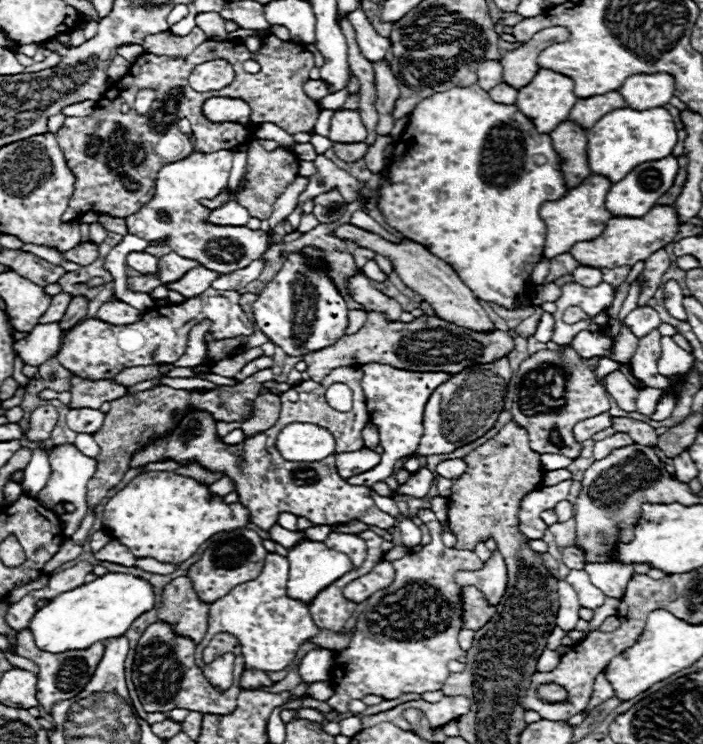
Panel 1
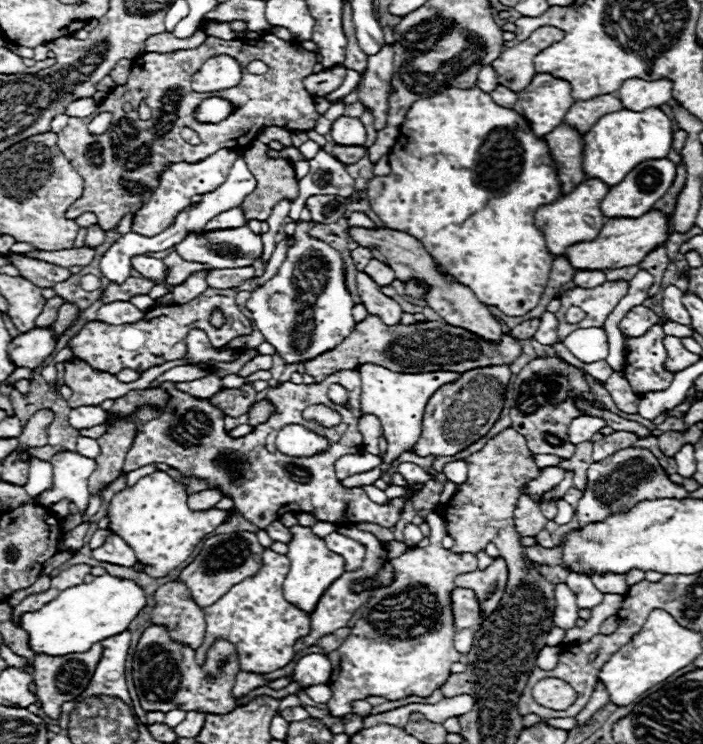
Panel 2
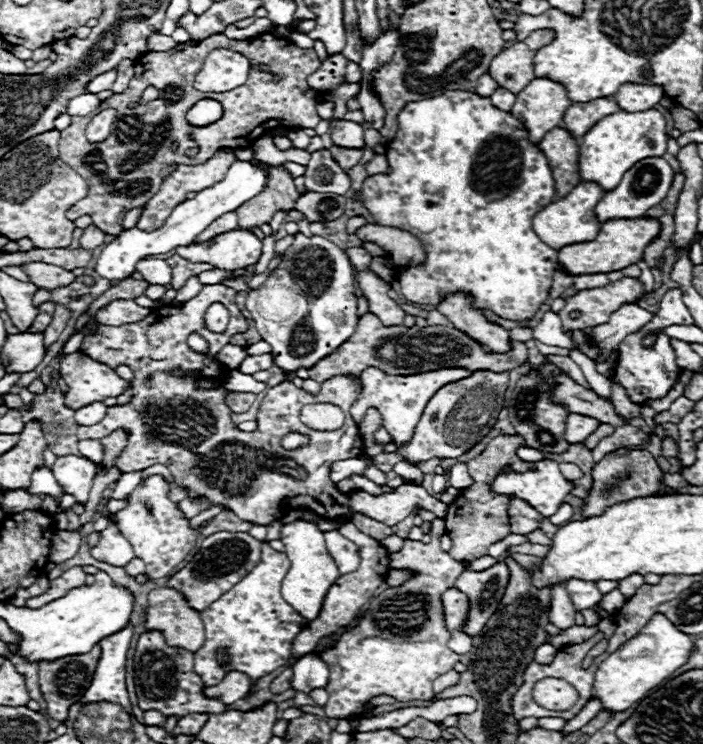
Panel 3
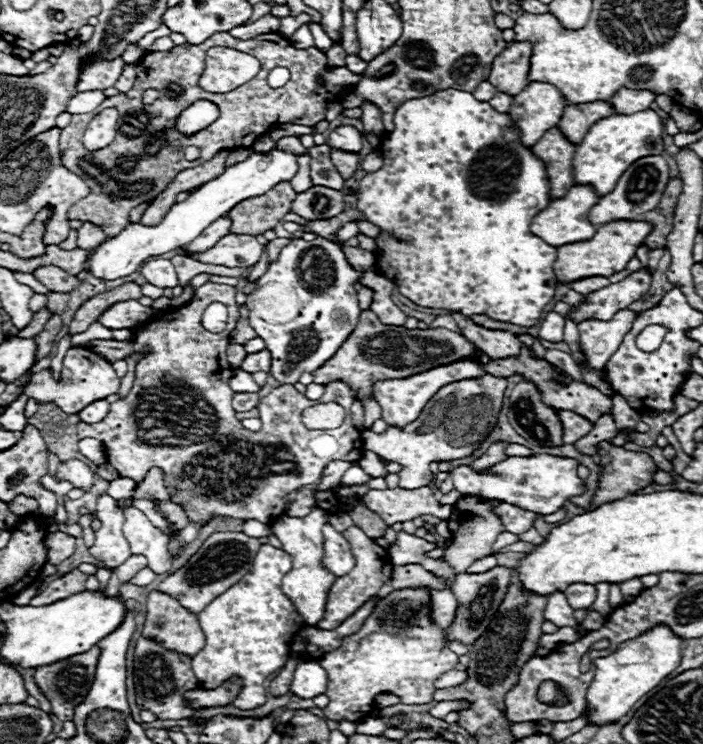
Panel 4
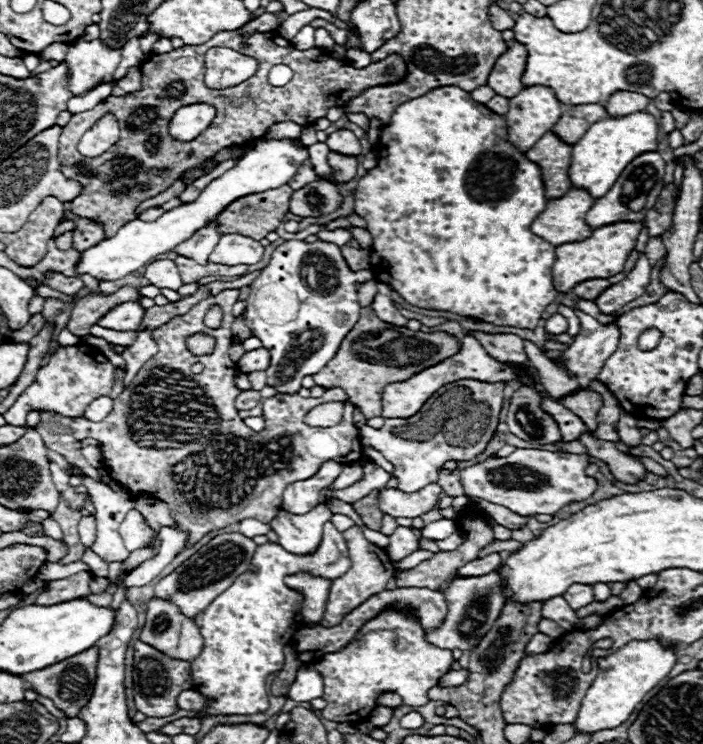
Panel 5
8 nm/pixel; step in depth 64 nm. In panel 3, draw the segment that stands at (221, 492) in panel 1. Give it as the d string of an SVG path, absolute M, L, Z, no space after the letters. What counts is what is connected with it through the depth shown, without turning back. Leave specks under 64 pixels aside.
M184 498L180 504L178 504L180 512L182 512L182 514L184 514L184 518L188 518L188 520L190 520L190 518L194 518L194 516L196 516L200 510L204 510L206 506L208 506L206 502L200 502L200 504L196 504L196 502L192 502L192 500L186 500L186 498Z

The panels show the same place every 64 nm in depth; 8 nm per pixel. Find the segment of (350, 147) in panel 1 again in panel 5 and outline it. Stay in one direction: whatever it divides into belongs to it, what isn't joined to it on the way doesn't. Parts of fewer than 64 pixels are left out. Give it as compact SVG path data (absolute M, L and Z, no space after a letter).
M328 154L328 166L332 168L335 180L338 183L346 183L352 180L357 172L358 160L344 154Z

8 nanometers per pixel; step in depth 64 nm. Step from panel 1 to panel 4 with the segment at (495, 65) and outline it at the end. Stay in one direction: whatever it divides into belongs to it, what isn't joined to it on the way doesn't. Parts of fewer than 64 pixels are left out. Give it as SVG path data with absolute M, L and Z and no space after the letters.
M486 80L486 82L480 82L472 94L474 94L474 98L480 98L480 102L486 102L492 98L492 94L496 94L496 88Z

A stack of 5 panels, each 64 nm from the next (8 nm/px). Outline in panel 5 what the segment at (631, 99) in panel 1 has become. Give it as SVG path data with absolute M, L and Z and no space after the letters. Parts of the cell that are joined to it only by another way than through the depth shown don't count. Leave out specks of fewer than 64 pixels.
M620 90L608 98L604 108L608 110L610 118L620 118L620 116L628 116L634 112L642 112L648 106L648 102L650 102L650 98L644 94Z

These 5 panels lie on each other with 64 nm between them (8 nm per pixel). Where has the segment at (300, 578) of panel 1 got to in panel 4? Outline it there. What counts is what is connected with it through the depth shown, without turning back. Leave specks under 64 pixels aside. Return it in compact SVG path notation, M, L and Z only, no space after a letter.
M314 508L308 516L304 518L294 518L288 514L282 514L280 518L276 518L270 526L272 532L280 538L282 548L292 556L294 568L282 578L282 590L294 600L300 616L304 618L306 624L316 624L322 620L324 616L324 608L326 608L326 598L328 598L328 590L334 584L334 574L330 574L328 570L322 568L320 560L322 560L322 552L324 552L324 540L322 540L322 526L328 522L330 512L324 512L320 508Z

